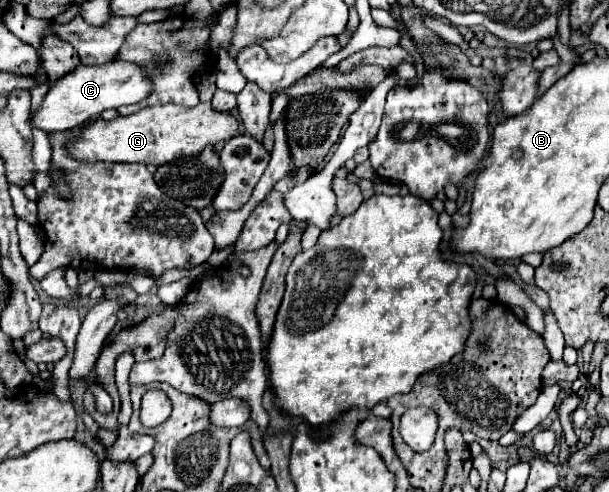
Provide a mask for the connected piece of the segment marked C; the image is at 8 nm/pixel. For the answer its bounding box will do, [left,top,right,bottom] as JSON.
[33,60,153,132]

